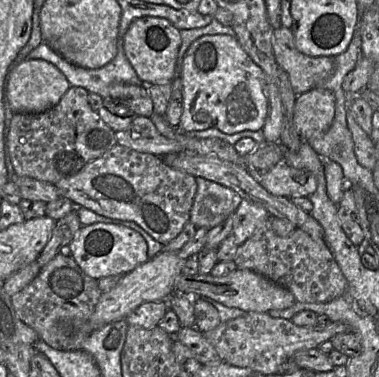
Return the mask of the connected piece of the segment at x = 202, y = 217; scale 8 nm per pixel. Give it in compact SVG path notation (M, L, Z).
M195 178L197 191L190 212L190 222L196 228L211 230L232 215L242 200L228 187L213 181Z

